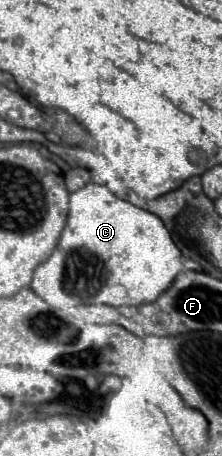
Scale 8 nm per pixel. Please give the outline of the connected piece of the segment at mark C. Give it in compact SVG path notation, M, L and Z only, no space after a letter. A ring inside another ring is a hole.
M83 142L78 145L70 145L70 147L84 149L83 165L90 170L91 182L96 178L102 184L88 183L82 189L70 193L70 209L68 209L64 231L60 235L58 249L52 253L52 257L48 261L44 261L36 267L34 279L32 279L32 289L38 297L42 297L52 307L76 307L76 305L84 305L84 303L104 303L104 305L112 305L112 307L152 303L158 299L160 293L164 293L172 285L174 277L182 271L182 267L184 267L182 255L180 255L178 247L174 245L164 223L154 213L138 209L130 201L130 197L134 197L134 195L140 197L138 193L134 193L134 181L120 179L118 173L110 166L97 166L96 160L92 160L91 152L85 151L85 146L82 145L88 144L88 142Z

